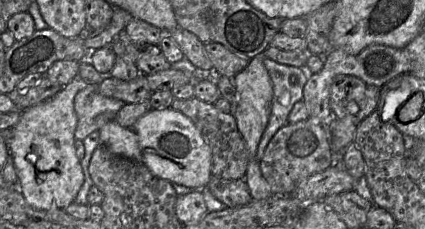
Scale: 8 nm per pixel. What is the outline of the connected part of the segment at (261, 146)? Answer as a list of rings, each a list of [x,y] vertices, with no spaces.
[[[265,58],[263,64],[272,81],[273,97],[267,127],[258,144],[255,159],[261,160],[275,133],[288,124],[289,114],[296,102],[303,100],[304,86],[314,73],[306,67],[295,67]]]

